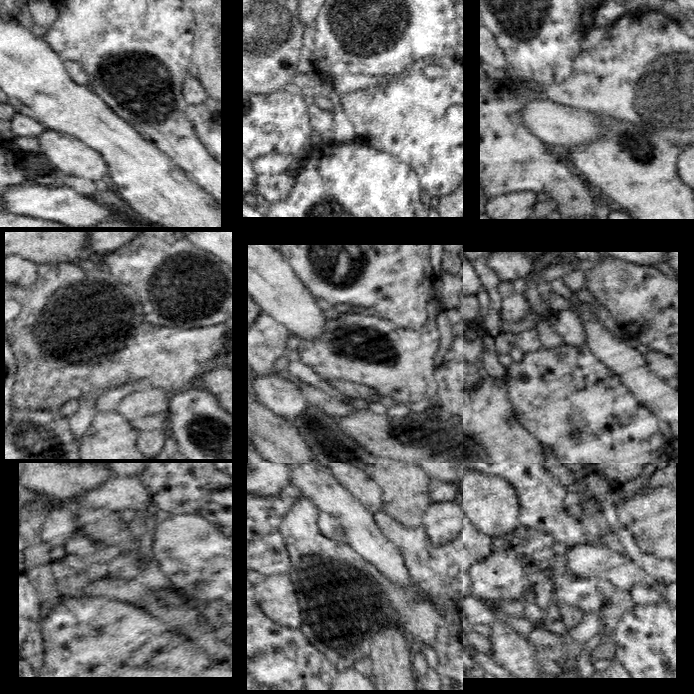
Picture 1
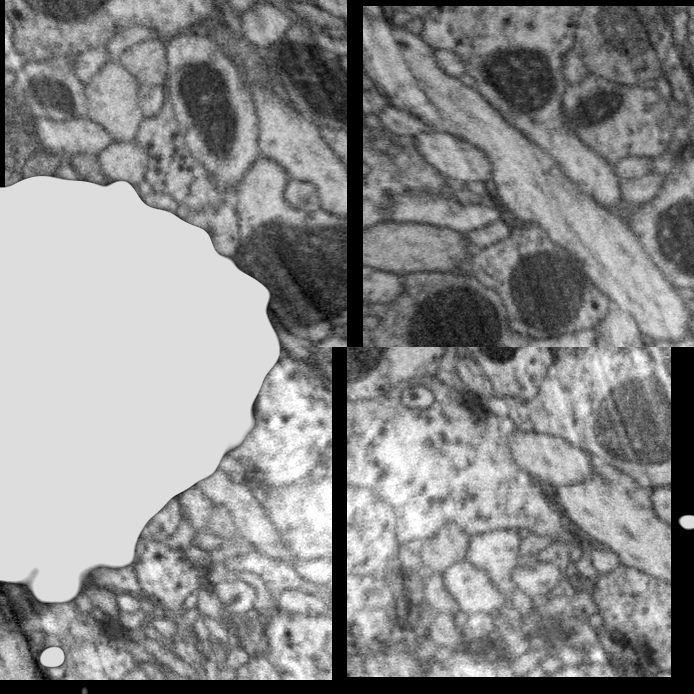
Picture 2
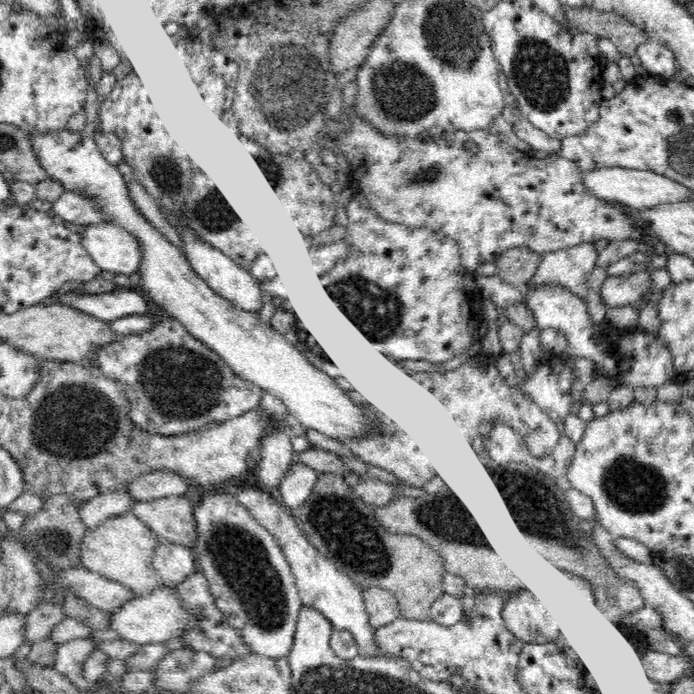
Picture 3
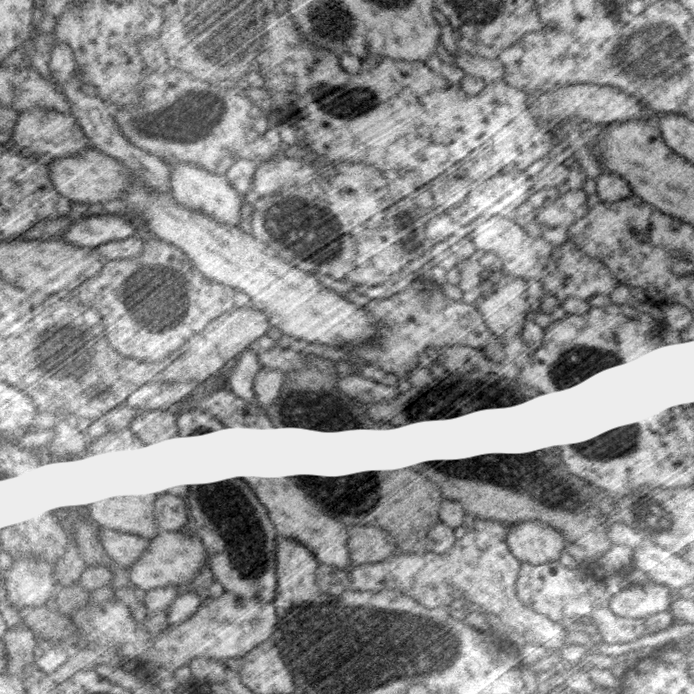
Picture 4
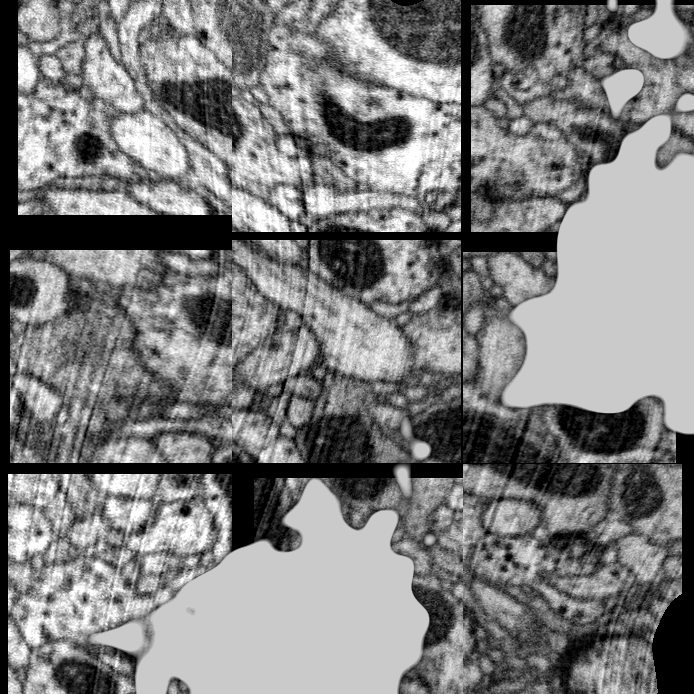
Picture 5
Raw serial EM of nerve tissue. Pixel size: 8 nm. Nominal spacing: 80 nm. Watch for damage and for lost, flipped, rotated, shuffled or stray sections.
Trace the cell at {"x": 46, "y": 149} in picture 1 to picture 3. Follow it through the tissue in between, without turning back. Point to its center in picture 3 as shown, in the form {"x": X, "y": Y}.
{"x": 113, "y": 249}

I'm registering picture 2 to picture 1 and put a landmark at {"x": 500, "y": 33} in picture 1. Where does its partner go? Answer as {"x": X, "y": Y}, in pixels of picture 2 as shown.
{"x": 476, "y": 354}

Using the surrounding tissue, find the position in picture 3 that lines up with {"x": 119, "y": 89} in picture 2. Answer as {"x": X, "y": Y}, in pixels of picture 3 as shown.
{"x": 128, "y": 543}

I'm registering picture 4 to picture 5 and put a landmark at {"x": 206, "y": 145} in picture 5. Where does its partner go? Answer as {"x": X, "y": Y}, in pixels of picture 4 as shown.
{"x": 162, "y": 162}

